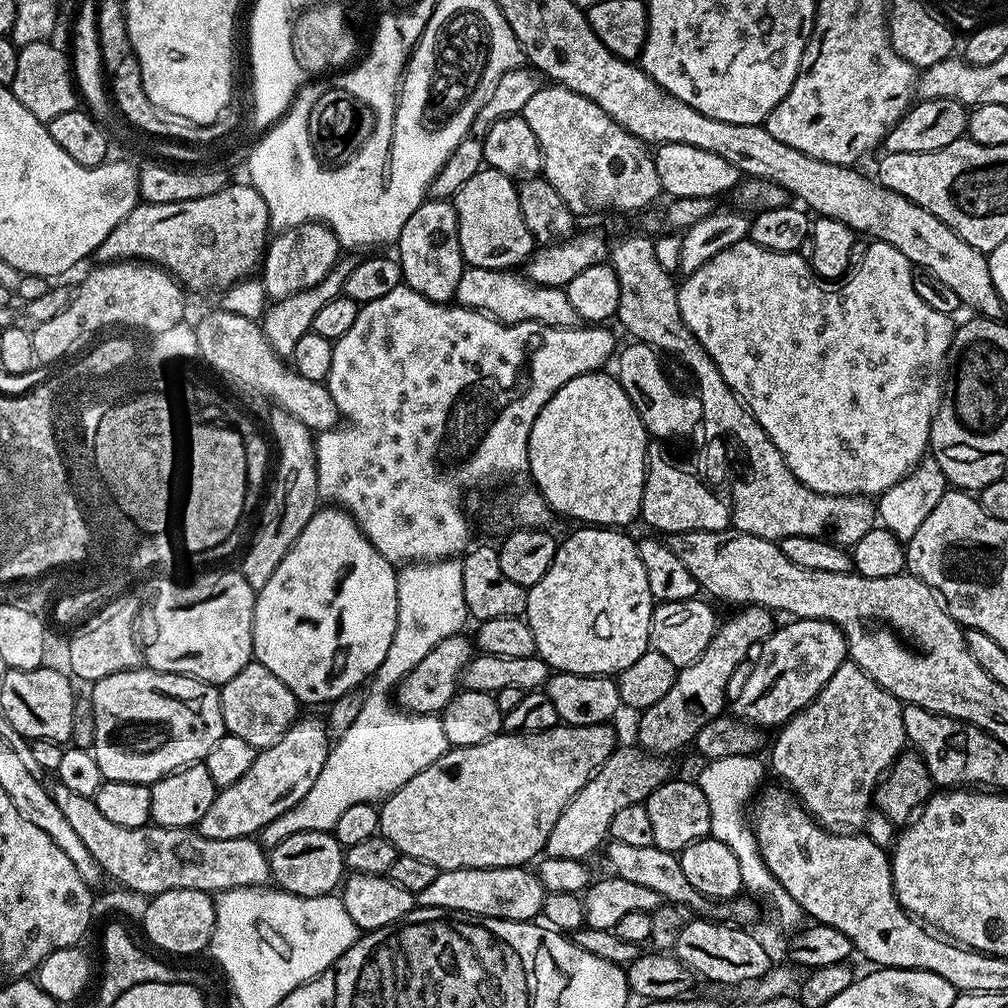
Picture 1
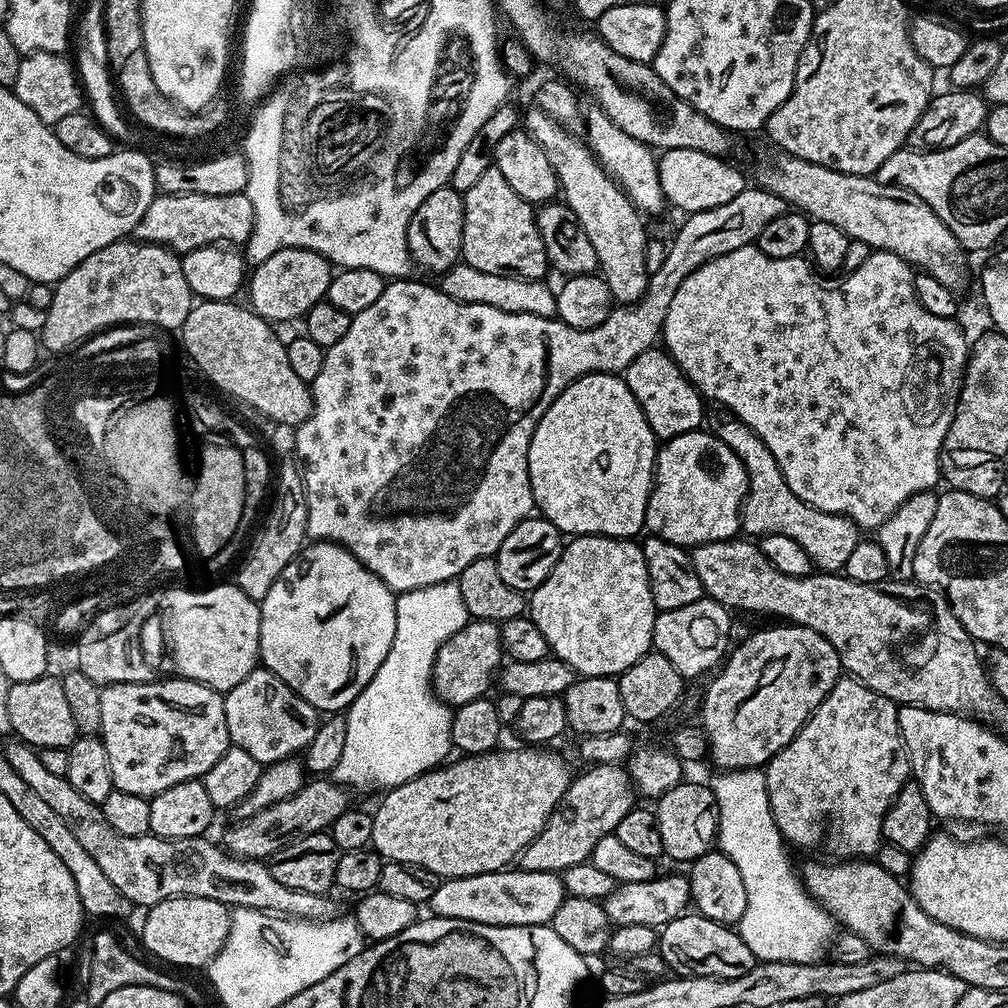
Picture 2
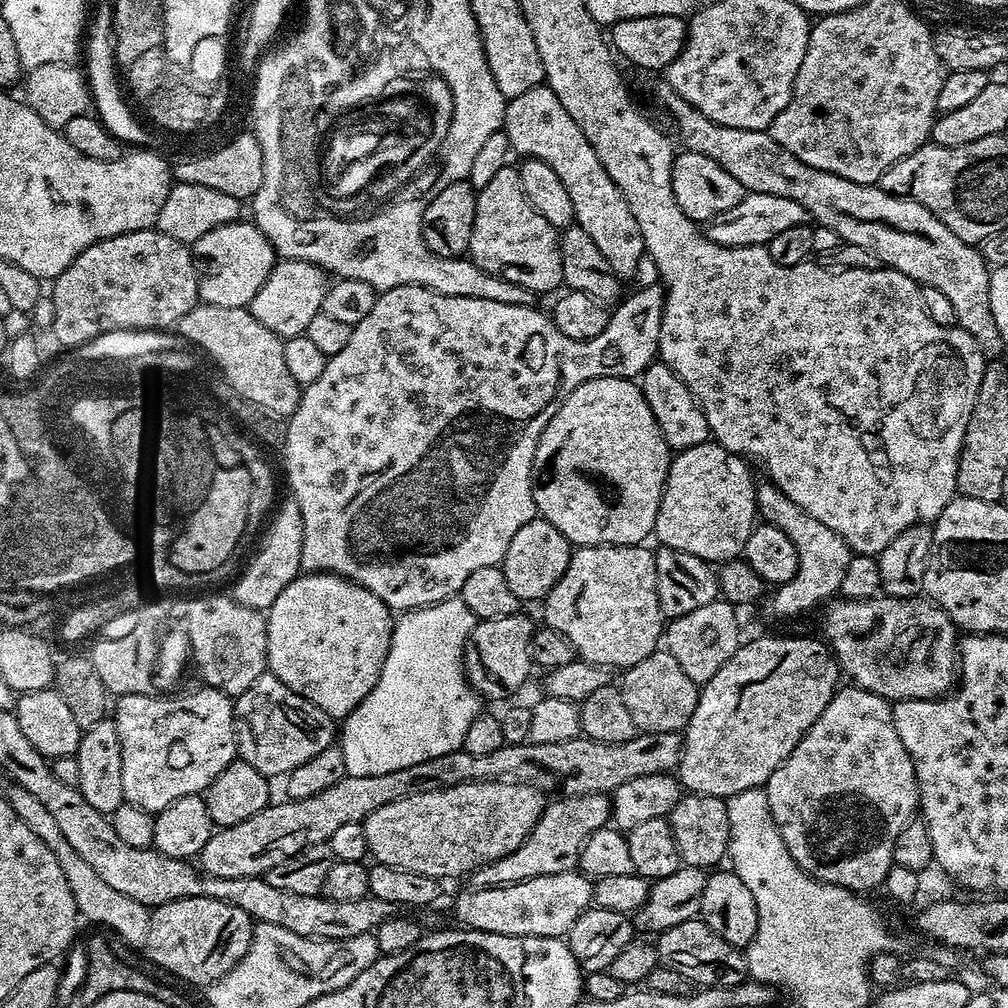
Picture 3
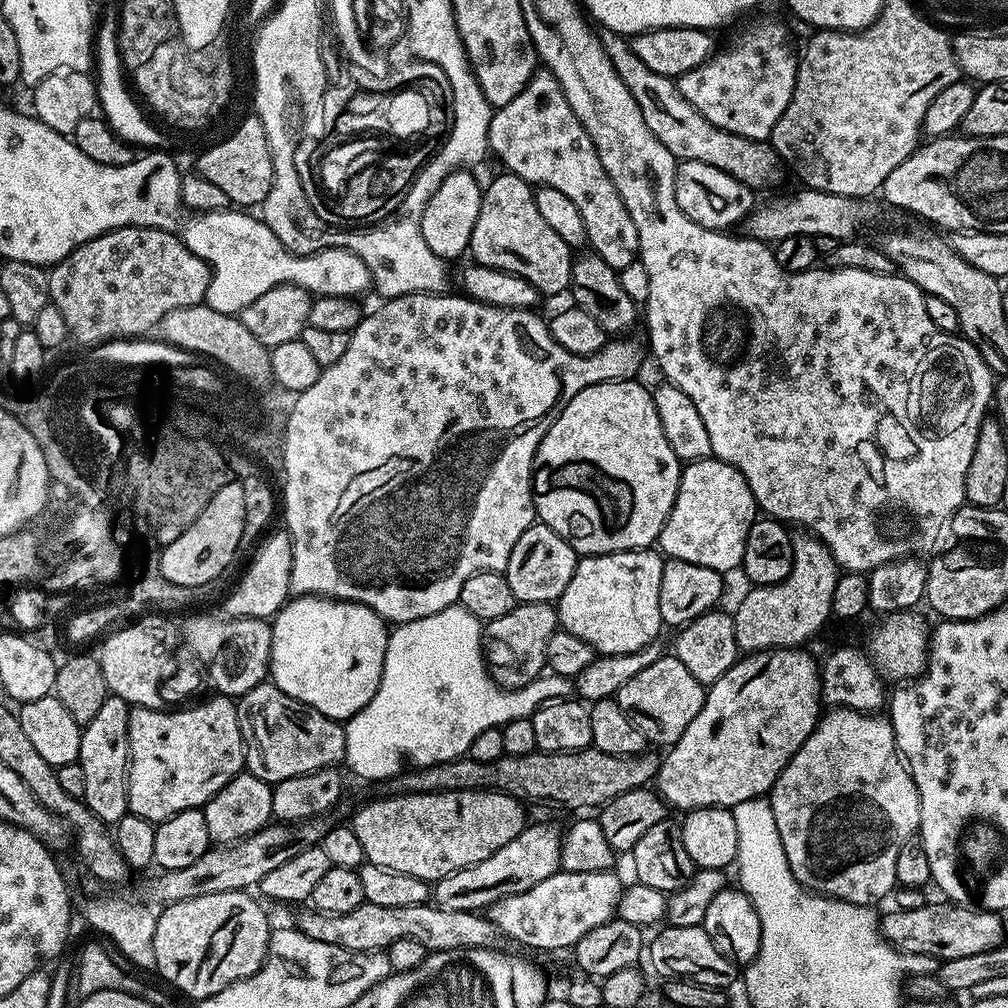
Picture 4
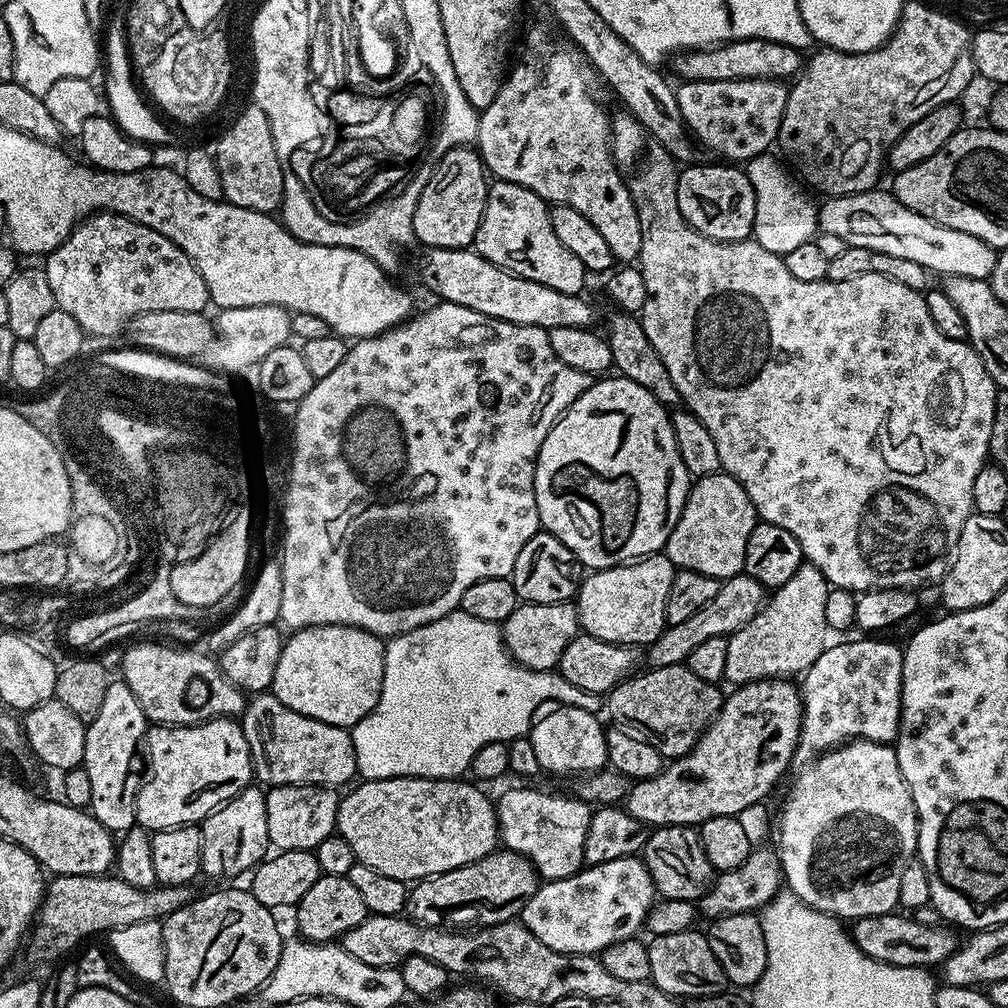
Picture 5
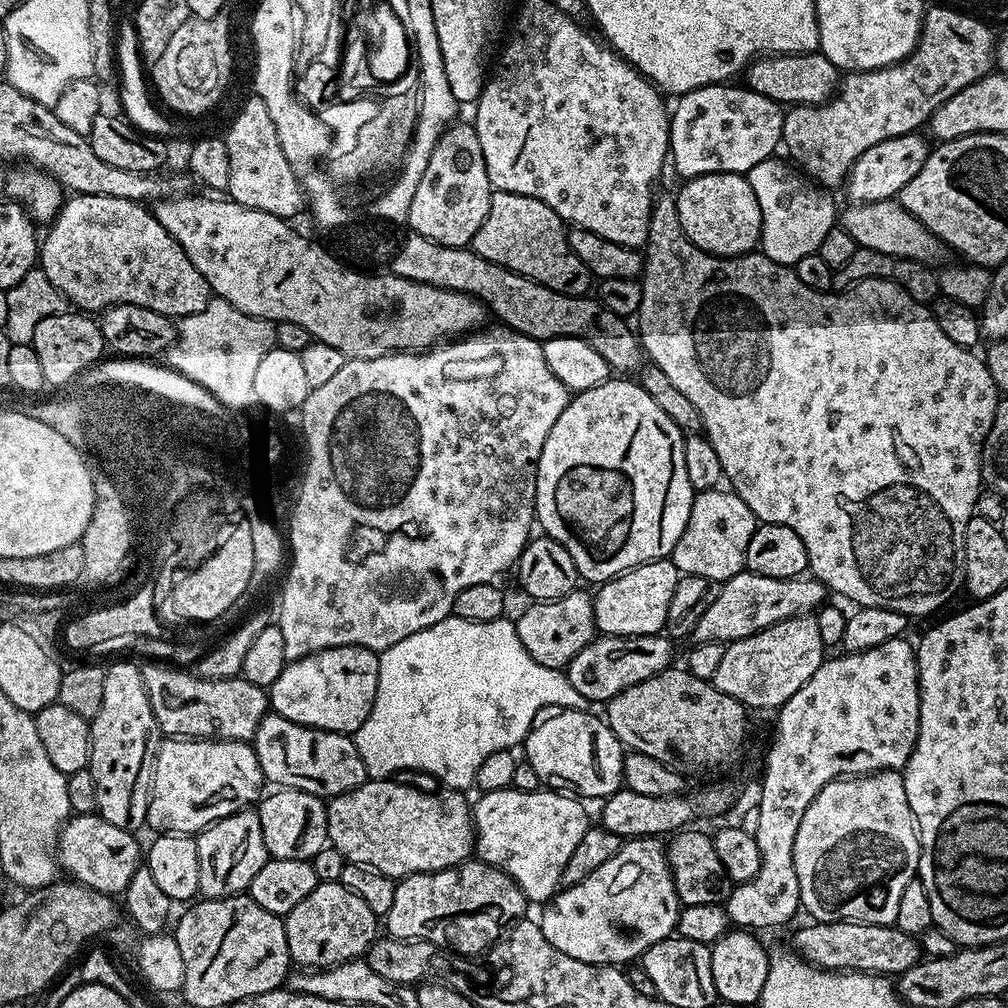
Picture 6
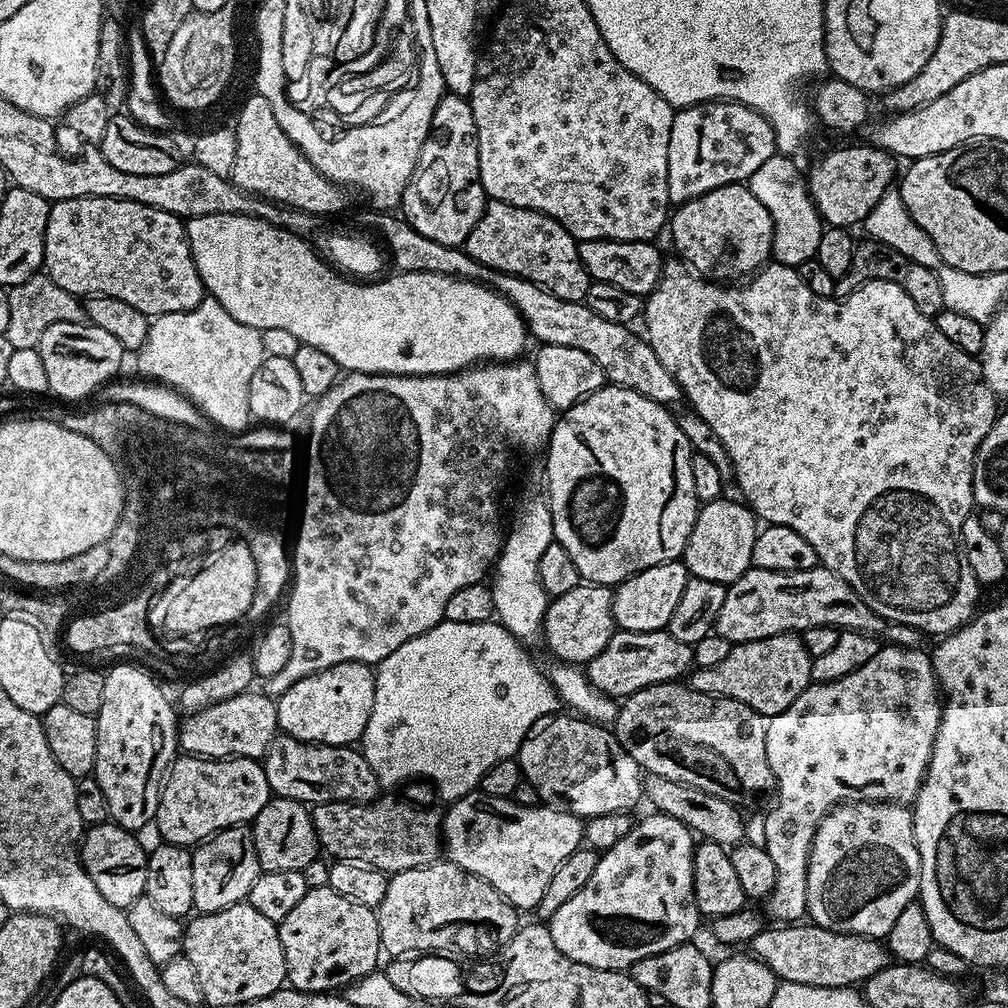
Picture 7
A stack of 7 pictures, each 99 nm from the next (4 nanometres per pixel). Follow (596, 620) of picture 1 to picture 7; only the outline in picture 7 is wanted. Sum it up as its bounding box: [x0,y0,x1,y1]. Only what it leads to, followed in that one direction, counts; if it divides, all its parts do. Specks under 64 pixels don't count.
[612,559,689,632]

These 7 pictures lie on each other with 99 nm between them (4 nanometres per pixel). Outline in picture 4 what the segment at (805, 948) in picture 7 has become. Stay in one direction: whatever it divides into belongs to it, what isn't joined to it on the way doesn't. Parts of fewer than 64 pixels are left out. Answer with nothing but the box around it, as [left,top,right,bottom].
[880,902,1005,961]

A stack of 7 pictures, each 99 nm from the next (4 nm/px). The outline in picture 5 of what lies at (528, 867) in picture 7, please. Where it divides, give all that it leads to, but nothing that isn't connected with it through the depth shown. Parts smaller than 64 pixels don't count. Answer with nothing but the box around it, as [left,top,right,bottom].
[495,788,593,881]

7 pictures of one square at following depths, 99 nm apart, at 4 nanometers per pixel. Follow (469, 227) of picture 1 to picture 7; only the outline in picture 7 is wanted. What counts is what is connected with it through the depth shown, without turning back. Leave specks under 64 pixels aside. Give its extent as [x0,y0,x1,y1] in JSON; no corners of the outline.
[462,199,590,301]

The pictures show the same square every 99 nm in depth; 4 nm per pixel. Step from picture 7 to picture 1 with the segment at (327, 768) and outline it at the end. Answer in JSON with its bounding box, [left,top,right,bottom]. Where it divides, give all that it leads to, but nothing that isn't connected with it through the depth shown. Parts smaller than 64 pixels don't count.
[220,663,298,750]

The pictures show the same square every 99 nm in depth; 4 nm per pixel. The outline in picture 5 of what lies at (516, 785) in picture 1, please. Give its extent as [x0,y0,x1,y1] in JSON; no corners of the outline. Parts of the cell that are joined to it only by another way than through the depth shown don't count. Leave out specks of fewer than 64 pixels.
[336,776,500,882]

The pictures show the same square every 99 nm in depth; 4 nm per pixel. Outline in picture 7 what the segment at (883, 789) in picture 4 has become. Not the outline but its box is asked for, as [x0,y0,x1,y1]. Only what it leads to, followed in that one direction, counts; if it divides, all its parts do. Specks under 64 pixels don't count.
[807,802,920,937]

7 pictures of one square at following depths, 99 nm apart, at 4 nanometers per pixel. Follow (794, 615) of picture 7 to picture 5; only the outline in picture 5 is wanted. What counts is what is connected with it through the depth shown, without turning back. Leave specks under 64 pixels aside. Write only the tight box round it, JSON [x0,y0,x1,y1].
[647,574,766,668]

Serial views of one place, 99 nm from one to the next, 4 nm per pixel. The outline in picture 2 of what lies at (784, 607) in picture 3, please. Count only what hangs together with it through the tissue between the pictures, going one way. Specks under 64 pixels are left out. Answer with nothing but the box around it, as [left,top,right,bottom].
[714,415,862,574]

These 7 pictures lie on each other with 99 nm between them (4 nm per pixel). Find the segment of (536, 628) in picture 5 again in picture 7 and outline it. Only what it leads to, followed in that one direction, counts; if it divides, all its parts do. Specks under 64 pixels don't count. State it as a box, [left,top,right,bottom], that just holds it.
[542,582,618,666]

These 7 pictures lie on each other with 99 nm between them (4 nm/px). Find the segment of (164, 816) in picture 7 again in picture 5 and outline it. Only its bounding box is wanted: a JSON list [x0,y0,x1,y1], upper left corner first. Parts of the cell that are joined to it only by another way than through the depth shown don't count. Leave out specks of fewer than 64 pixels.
[136,718,253,832]

